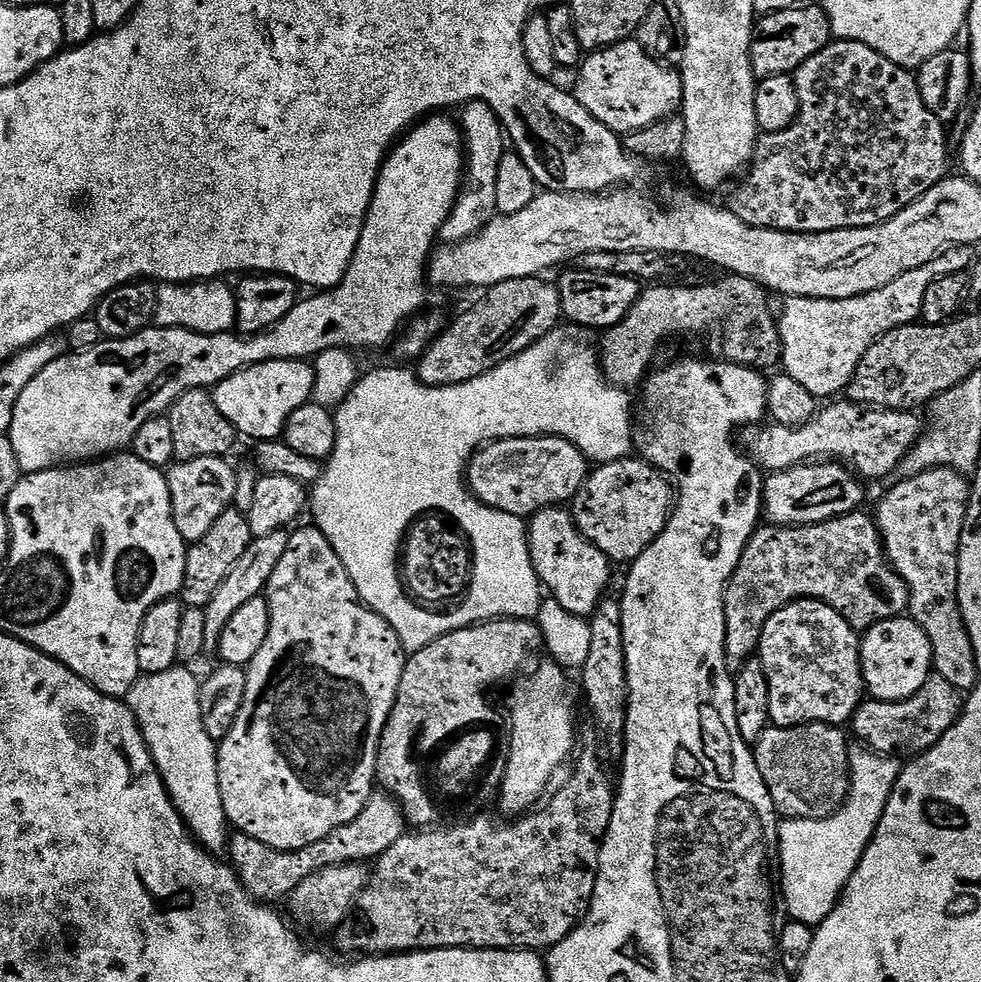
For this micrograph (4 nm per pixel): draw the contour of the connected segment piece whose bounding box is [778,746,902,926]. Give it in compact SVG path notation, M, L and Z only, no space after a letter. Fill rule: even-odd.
M867 746L853 747L848 761L852 766L852 785L847 800L836 813L824 820L785 819L778 828L778 872L782 877L782 904L791 919L803 924L821 924L834 910L836 901L850 882L862 854L876 837L878 822L886 810L886 802L890 802L890 794L902 771L899 759L881 756Z

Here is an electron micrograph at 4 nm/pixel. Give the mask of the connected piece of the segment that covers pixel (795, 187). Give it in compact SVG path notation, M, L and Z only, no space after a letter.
M837 39L831 41L824 49L800 65L793 75L793 81L799 100L799 111L795 120L784 131L765 133L759 137L753 161L746 168L748 180L741 179L735 185L737 188L733 190L732 197L726 200L727 207L731 208L738 218L742 218L742 222L779 232L829 232L843 228L874 226L894 218L894 214L898 214L903 208L910 206L918 198L922 198L926 190L930 190L938 181L949 175L950 169L946 164L948 150L945 130L947 129L939 118L926 108L920 94L917 77L909 69L890 62L884 55L862 43Z

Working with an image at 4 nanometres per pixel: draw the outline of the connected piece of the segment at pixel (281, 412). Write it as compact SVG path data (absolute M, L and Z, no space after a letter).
M275 360L230 374L230 378L216 385L213 396L222 418L234 425L241 437L249 436L252 442L259 442L281 439L294 410L309 403L315 391L316 369L309 361Z

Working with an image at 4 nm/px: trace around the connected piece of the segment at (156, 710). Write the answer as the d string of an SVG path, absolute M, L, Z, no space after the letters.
M177 666L170 670L162 670L162 674L141 675L129 690L126 703L134 714L136 725L140 727L140 733L144 736L152 760L156 763L160 780L168 791L172 805L184 820L185 828L195 836L201 848L213 854L224 854L230 848L230 825L226 818L226 810L222 806L222 786L218 786L218 758L216 757L218 744L210 738L210 734L206 734L200 705L201 681L198 676L196 680L192 671L191 667Z

